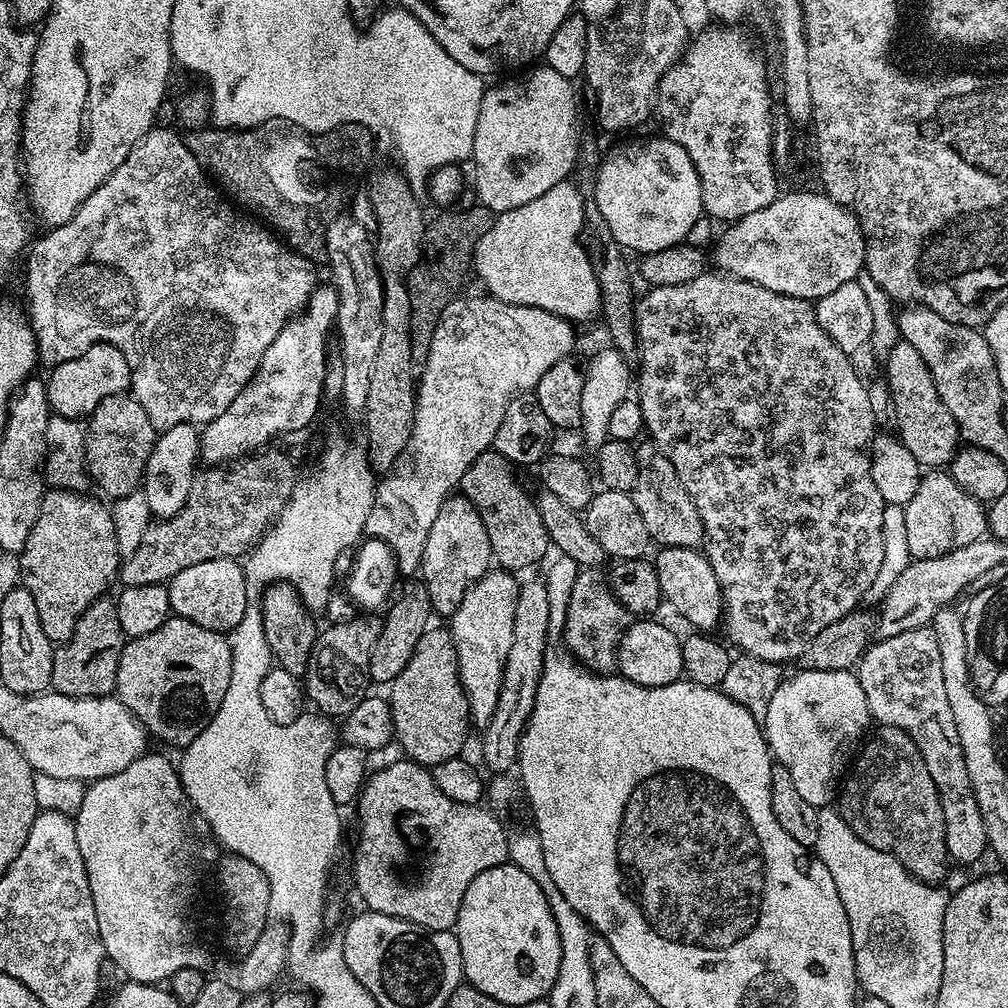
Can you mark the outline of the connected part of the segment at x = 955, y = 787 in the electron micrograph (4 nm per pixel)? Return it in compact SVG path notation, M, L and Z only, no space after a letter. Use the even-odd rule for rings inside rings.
M927 627L915 628L914 630L906 630L902 634L894 634L894 638L886 638L885 640L877 639L875 643L869 647L868 651L864 653L863 656L860 657L860 663L858 665L858 679L860 681L860 685L862 686L862 690L866 694L866 702L868 703L868 711L870 713L871 719L873 721L879 722L881 725L887 726L889 728L897 728L898 730L902 730L904 733L908 735L909 738L913 740L918 746L918 750L922 754L922 758L926 762L926 770L930 770L930 778L934 778L934 782L936 783L936 788L940 792L940 801L942 802L942 810L944 811L944 821L946 822L946 846L948 847L949 857L953 861L956 860L960 864L972 864L976 859L979 858L980 855L983 854L984 848L986 852L986 845L988 844L988 835L986 834L986 830L984 829L984 823L982 822L982 814L978 810L978 802L974 798L974 794L972 793L972 787L970 786L970 774L966 774L966 758L962 758L962 746L958 742L958 730L954 730L954 714L950 714L950 702L946 699L946 686L942 683L942 658L938 658L938 642L934 638L934 634Z

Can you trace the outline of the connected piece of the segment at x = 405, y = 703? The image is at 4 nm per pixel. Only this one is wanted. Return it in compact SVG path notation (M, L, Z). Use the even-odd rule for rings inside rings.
M430 626L425 629L418 646L411 656L410 662L397 678L388 686L388 701L391 706L393 735L397 745L405 751L405 757L412 759L416 764L431 768L438 762L444 762L463 753L468 728L470 729L470 713L468 697L461 684L459 671L456 666L456 648L453 645L451 631L447 628Z

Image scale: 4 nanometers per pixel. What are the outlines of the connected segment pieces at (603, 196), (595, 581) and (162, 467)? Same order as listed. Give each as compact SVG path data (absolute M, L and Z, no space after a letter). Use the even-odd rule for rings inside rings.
M656 134L653 140L632 140L629 144L620 144L605 160L603 157L596 172L594 199L605 225L610 226L610 234L614 234L621 248L635 254L660 252L663 248L685 243L704 212L700 176L694 162L690 162L690 154L660 134Z
M580 568L577 574L577 581L574 584L573 593L570 594L569 609L566 610L566 618L562 637L564 637L563 647L570 653L572 660L579 662L585 669L597 674L608 674L617 667L616 649L620 647L620 637L628 629L630 623L630 613L614 598L612 585L607 575L603 576L600 568Z
M179 424L159 433L152 447L150 458L144 467L142 490L146 494L146 503L150 505L156 520L169 520L182 506L192 489L192 481L198 475L198 457L200 455L199 433L190 424Z

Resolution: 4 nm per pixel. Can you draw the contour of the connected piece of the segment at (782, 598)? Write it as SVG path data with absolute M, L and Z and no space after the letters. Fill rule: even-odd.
M705 274L690 282L682 282L682 286L652 288L641 300L639 297L635 309L640 360L638 399L647 435L652 435L651 443L663 456L670 458L686 494L690 494L702 518L708 543L706 555L724 595L722 628L728 631L727 643L732 646L737 644L741 653L762 660L775 661L776 652L780 652L782 659L795 661L803 654L804 647L810 638L814 638L814 634L826 630L826 626L838 622L846 613L857 611L882 562L885 502L882 494L878 494L878 486L874 486L872 477L872 454L869 451L874 439L872 400L855 366L848 361L851 360L849 353L841 350L830 334L818 326L816 309L808 300L778 294L774 290L766 290L766 286L738 280L727 274L715 275Z

